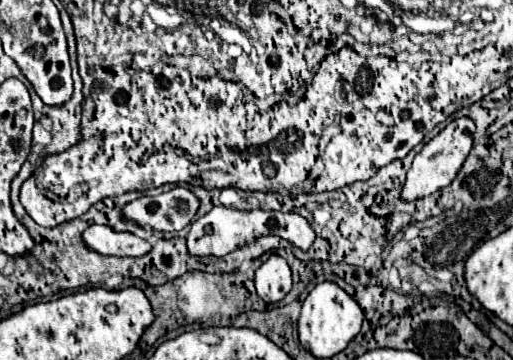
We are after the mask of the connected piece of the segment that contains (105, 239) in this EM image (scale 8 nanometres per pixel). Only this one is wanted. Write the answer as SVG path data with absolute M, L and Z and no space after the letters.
M91 225L83 231L83 245L101 255L143 257L151 251L151 243L131 233L117 233L105 225Z

